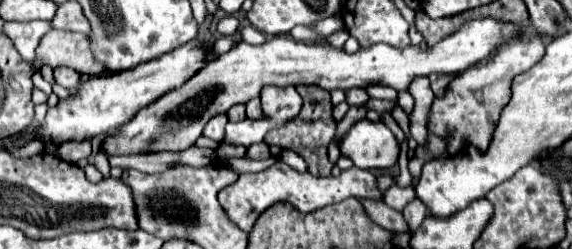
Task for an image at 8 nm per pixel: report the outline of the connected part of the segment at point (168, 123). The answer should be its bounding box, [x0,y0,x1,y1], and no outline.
[100,19,524,155]

